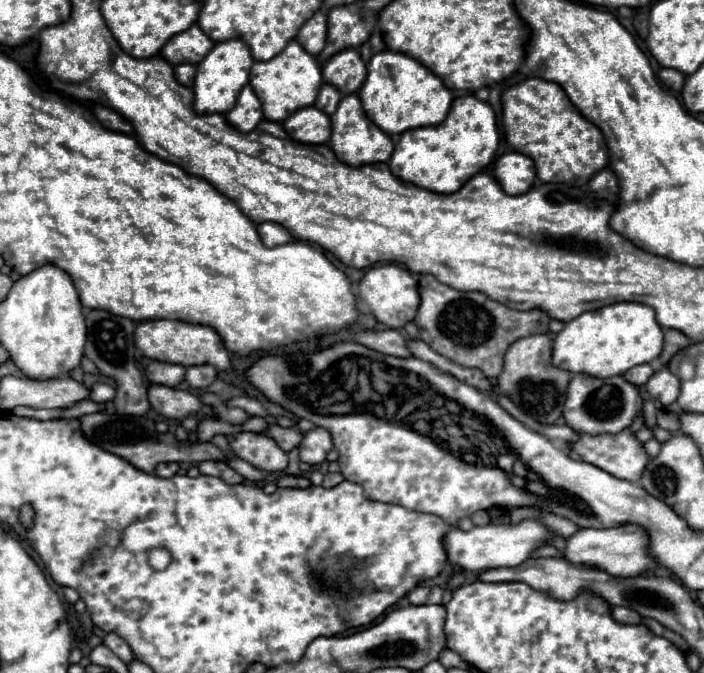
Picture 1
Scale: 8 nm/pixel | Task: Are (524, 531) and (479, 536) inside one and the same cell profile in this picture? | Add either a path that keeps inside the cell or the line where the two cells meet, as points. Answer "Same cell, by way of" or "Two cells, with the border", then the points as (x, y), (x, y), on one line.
Same cell, by way of (495, 536)

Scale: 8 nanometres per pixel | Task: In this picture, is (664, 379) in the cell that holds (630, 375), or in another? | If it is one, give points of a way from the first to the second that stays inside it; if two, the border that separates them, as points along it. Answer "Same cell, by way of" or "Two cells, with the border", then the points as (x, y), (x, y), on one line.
Two cells, with the border (643, 388), (645, 384), (648, 382), (648, 379), (650, 379), (650, 377), (653, 375), (653, 372), (655, 372), (656, 368)

